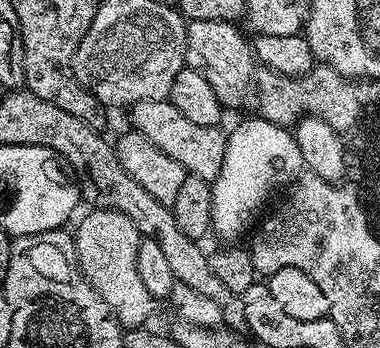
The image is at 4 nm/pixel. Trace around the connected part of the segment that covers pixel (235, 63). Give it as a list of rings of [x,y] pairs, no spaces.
[[[220,20],[191,21],[186,28],[186,60],[185,65],[191,70],[200,72],[208,84],[222,101],[223,107],[238,106],[246,89],[251,89],[252,77],[250,69],[256,66],[252,57],[252,46],[236,28],[233,21],[221,22]]]

